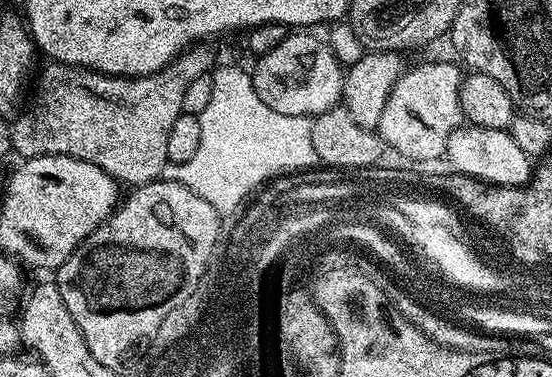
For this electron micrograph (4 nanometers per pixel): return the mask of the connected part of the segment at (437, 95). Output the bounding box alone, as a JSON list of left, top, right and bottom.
[376,61,464,161]

